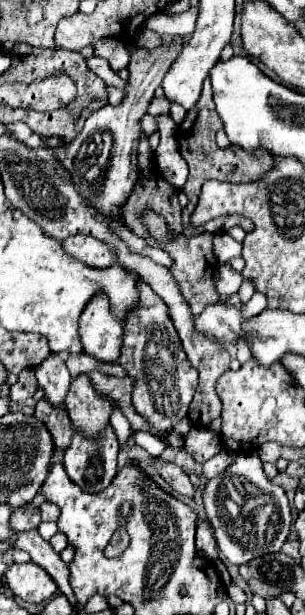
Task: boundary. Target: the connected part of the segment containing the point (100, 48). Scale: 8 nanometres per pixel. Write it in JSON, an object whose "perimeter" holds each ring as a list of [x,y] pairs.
{"perimeter":[[[115,38],[93,40],[93,42],[91,42],[91,48],[93,48],[93,56],[107,58],[109,66],[111,66],[115,72],[127,68],[127,64],[129,64],[129,50],[125,48],[123,42],[115,40]]]}

